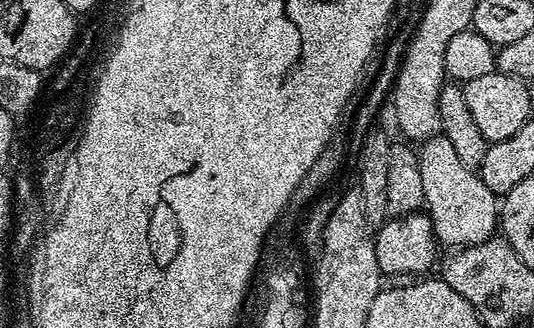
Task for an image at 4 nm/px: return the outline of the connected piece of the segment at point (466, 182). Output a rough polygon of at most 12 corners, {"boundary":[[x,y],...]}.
{"boundary":[[450,139],[419,146],[424,209],[441,246],[488,241],[497,194]]}

